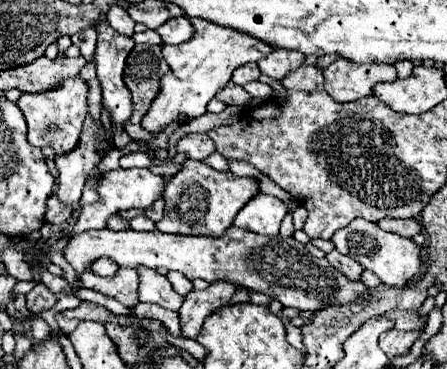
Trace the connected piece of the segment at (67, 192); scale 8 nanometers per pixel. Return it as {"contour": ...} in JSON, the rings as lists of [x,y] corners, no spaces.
{"contour":[[[90,115],[84,119],[80,145],[70,151],[68,155],[56,155],[56,167],[60,171],[60,187],[58,187],[58,199],[64,205],[76,205],[80,201],[84,179],[96,169],[100,163],[100,149],[96,145],[96,137],[110,137],[110,131],[104,131],[100,123],[92,121]]]}

